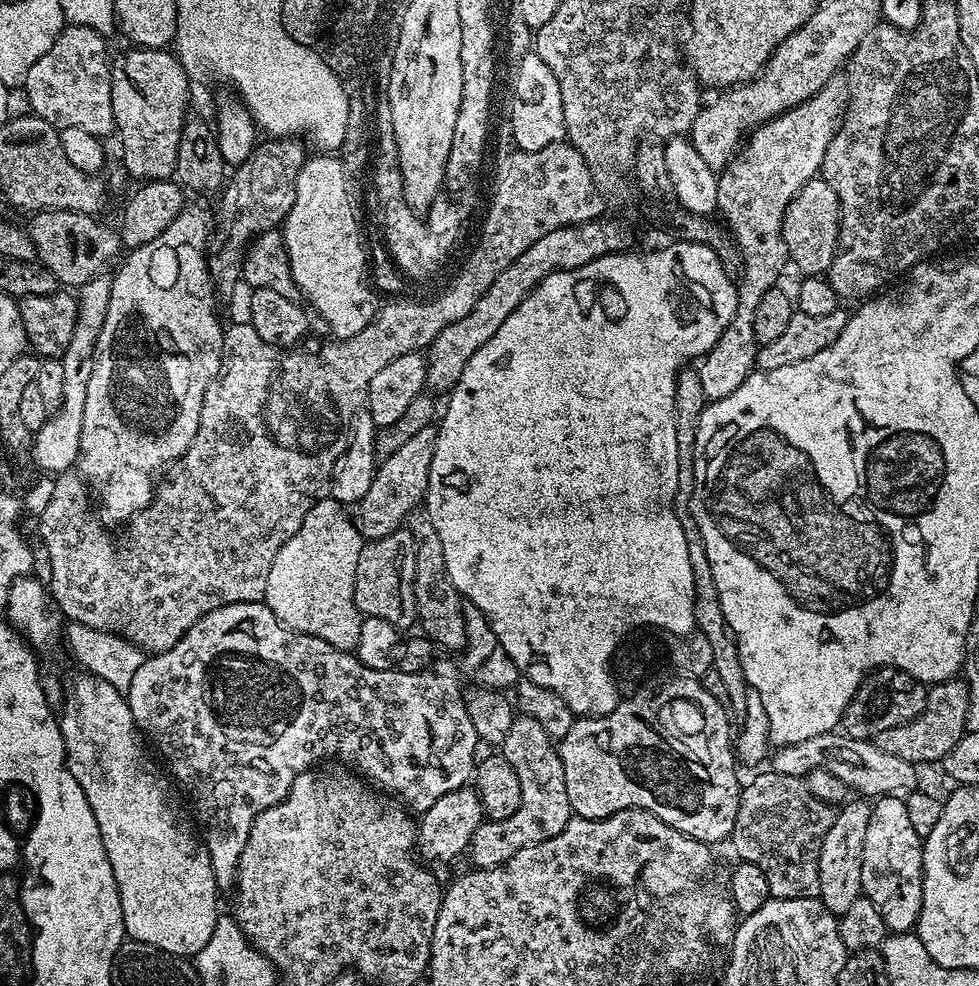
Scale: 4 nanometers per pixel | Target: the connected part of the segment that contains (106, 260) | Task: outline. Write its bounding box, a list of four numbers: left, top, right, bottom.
[26,210,121,286]

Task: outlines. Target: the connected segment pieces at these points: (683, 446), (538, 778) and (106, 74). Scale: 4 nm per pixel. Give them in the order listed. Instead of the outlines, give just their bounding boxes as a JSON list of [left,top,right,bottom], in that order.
[[674,366,749,718],[470,714,573,868],[22,24,114,138]]

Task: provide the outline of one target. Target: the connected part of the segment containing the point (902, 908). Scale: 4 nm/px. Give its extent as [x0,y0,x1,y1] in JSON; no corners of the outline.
[862,795,924,934]

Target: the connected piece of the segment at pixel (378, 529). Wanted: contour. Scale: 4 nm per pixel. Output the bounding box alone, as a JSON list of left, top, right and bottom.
[356,425,438,540]

